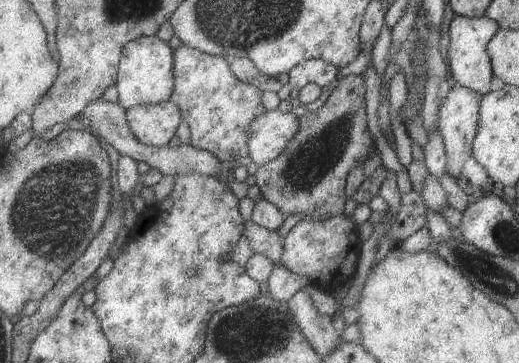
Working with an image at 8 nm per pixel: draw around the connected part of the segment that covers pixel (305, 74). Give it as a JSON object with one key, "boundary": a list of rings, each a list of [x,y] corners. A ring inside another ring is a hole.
{"boundary":[[[308,59],[301,61],[287,73],[290,87],[302,88],[307,84],[324,87],[337,75],[337,67],[323,60]]]}

